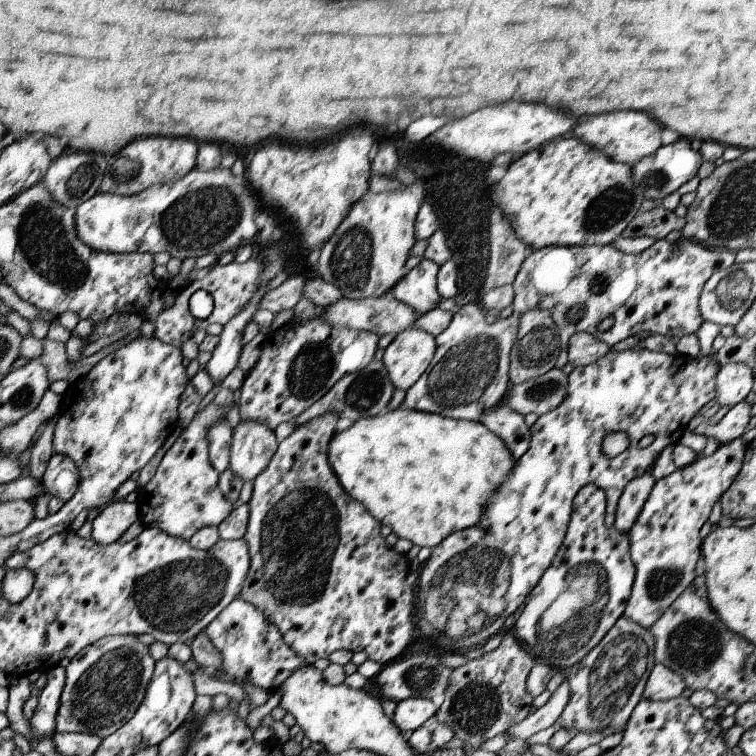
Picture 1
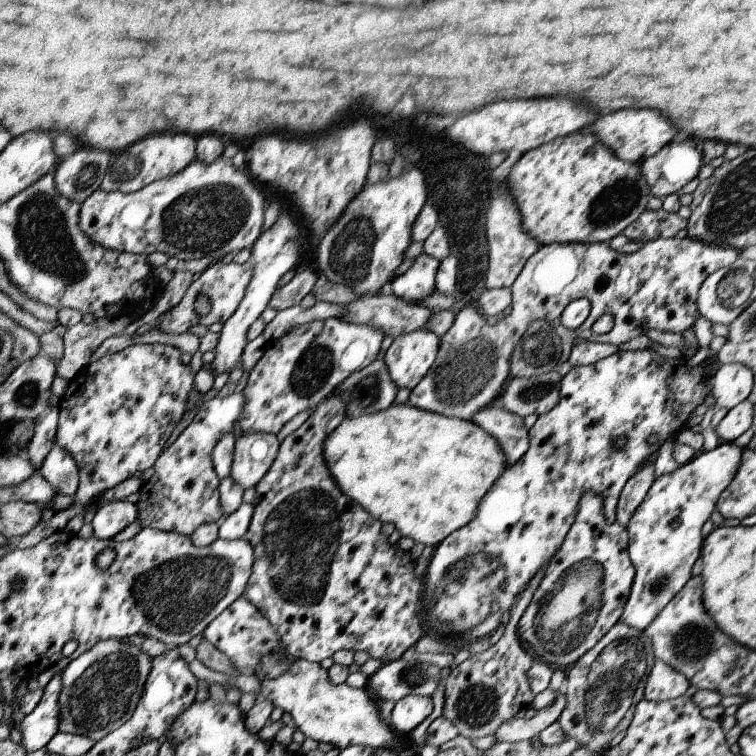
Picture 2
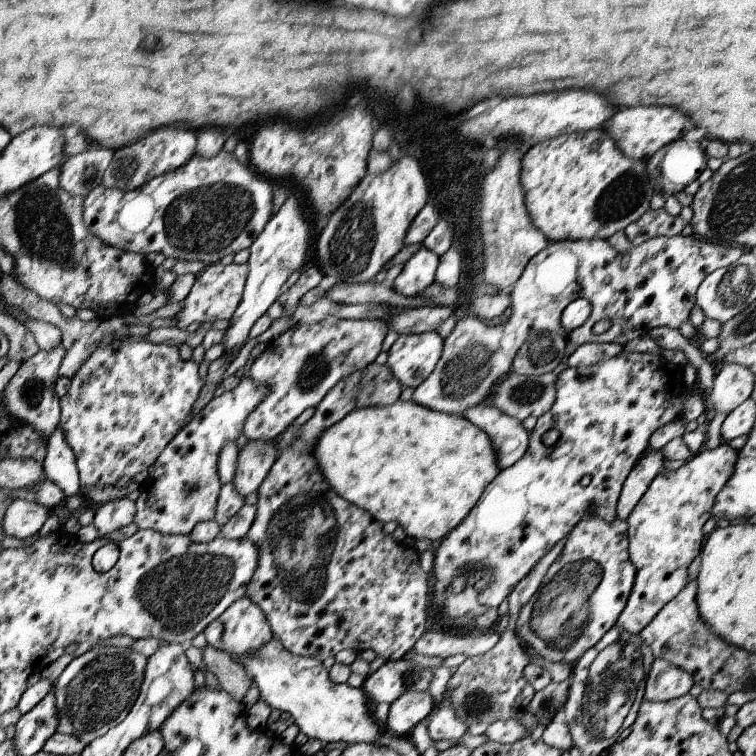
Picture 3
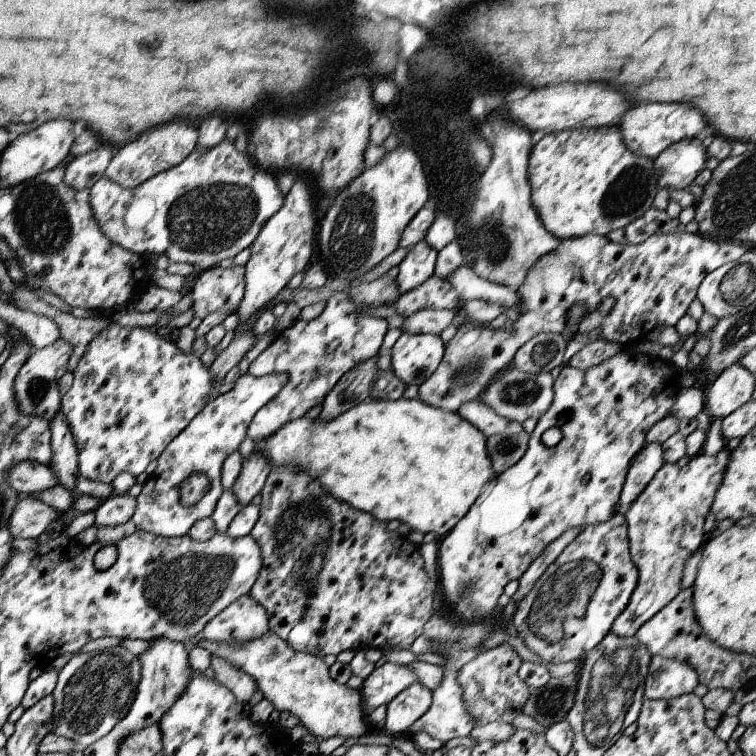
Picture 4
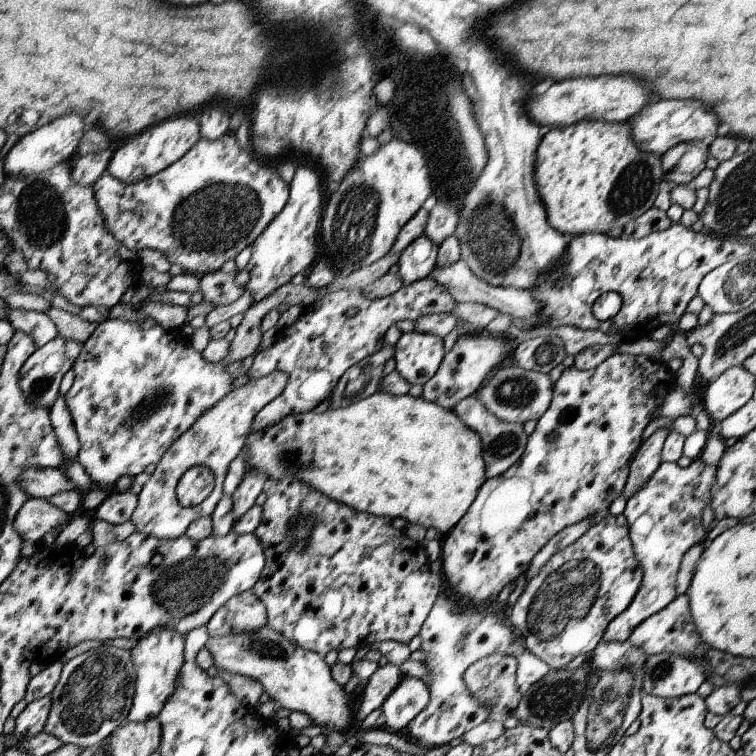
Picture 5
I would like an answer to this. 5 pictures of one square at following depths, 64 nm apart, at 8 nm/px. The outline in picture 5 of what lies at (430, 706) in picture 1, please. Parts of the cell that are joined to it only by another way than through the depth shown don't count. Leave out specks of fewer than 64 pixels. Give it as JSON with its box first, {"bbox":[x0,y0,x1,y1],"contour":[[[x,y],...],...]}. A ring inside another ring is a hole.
{"bbox":[380,675,430,733],"contour":[[[404,675],[402,684],[394,688],[394,692],[382,704],[380,725],[392,733],[406,728],[422,712],[430,702],[429,688],[416,677]]]}

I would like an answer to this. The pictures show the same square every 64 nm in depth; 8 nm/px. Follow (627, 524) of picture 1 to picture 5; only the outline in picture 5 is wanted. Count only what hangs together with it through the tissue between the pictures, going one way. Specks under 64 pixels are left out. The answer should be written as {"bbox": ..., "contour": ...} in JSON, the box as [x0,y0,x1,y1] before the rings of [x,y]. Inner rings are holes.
{"bbox":[623,428,671,500],"contour":[[[658,428],[650,438],[640,445],[629,463],[629,475],[623,488],[625,500],[634,496],[658,470],[662,464],[661,452],[664,441],[671,432],[671,428]]]}

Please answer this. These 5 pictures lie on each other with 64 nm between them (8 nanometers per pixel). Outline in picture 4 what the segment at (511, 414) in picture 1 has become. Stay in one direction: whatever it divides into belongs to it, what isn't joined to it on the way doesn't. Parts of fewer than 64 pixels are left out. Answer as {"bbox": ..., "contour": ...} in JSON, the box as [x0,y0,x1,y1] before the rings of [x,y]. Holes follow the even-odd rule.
{"bbox":[457,400,530,475],"contour":[[[481,400],[462,404],[457,413],[486,436],[486,448],[496,475],[514,466],[524,456],[530,434],[521,423],[496,414]]]}

